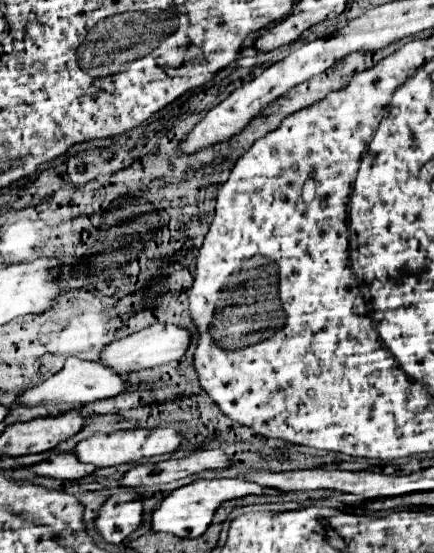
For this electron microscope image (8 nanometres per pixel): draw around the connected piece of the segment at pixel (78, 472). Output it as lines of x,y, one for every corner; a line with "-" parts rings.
73,451
71,453
53,453
47,461
27,467
27,469
37,475
55,477
55,479
81,479
81,477
97,471
95,465
81,463

